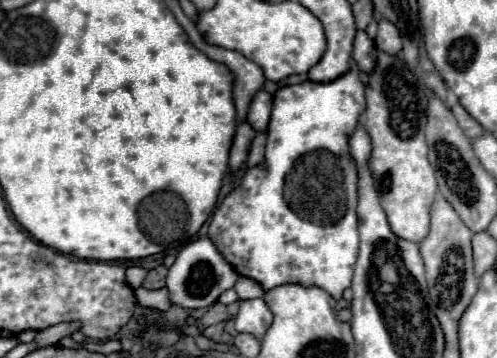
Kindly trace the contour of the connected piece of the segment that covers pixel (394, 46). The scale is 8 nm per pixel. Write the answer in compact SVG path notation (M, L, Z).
M382 18L382 20L378 22L378 34L376 34L374 42L376 42L378 50L382 50L382 52L386 52L386 54L398 54L398 52L402 50L400 32L398 32L398 28L396 28L390 20L386 20L386 18Z

